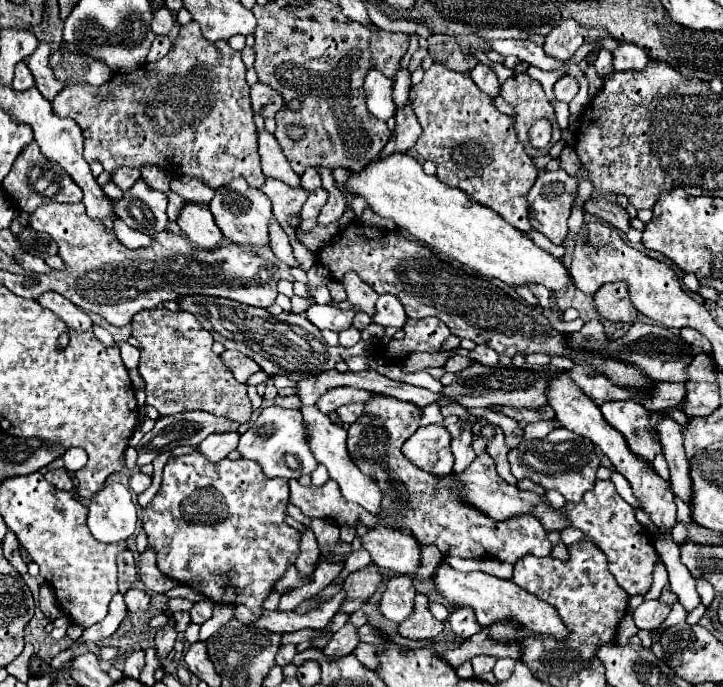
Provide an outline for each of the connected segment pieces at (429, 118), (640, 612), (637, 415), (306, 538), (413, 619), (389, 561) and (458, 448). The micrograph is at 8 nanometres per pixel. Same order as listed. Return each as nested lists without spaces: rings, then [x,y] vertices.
[[[433,63],[429,71],[425,71],[425,77],[421,83],[411,87],[409,103],[413,105],[413,111],[419,119],[419,125],[423,127],[423,135],[417,139],[415,149],[421,159],[437,163],[437,177],[457,189],[463,189],[471,195],[473,201],[493,209],[499,213],[505,221],[509,221],[513,227],[529,233],[529,207],[525,203],[525,195],[529,193],[529,187],[533,179],[537,177],[537,167],[531,161],[529,155],[525,155],[523,145],[517,141],[513,119],[505,113],[501,113],[493,99],[485,95],[481,89],[475,87],[471,77],[465,77],[463,73],[451,71],[439,63]]]
[[[657,599],[655,601],[643,601],[635,611],[633,611],[633,621],[639,629],[657,629],[661,627],[661,623],[667,619],[671,607],[659,603]]]
[[[637,399],[603,403],[601,411],[605,421],[625,437],[631,453],[651,465],[655,455],[661,453],[661,443],[649,425],[649,411]]]
[[[311,529],[301,531],[301,543],[299,543],[299,557],[295,561],[295,567],[301,575],[311,575],[315,571],[315,563],[319,559],[319,545]]]
[[[425,595],[415,597],[415,613],[397,627],[397,633],[407,639],[419,639],[419,641],[431,641],[443,631],[443,623],[435,621],[435,617],[427,609],[429,599]]]
[[[375,525],[361,535],[361,545],[369,551],[373,563],[383,569],[407,575],[421,567],[421,545],[409,533]]]
[[[469,415],[467,421],[459,421],[461,435],[455,437],[455,439],[451,439],[451,449],[453,449],[453,455],[455,455],[455,467],[453,469],[457,473],[465,471],[471,465],[471,461],[475,459],[475,453],[473,453],[471,445],[473,445],[473,425],[477,421],[479,419],[473,417],[473,415]]]

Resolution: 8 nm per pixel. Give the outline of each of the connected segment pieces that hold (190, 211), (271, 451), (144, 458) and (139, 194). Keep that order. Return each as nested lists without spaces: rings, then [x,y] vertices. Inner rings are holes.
[[[185,203],[177,213],[177,223],[195,245],[205,249],[215,249],[221,245],[223,235],[221,231],[217,231],[217,225],[207,205]]]
[[[271,405],[271,407],[267,407],[267,409],[261,411],[259,419],[255,421],[255,425],[245,435],[241,435],[237,451],[241,453],[241,457],[257,461],[263,467],[263,473],[267,477],[299,479],[301,475],[311,475],[315,471],[315,467],[319,465],[317,459],[311,453],[309,439],[303,433],[303,415],[301,415],[301,411],[299,409],[283,409],[283,407],[277,407],[277,405]],[[269,421],[271,421],[271,433],[269,435],[259,433],[259,429],[263,429]],[[287,453],[297,459],[297,463],[299,463],[297,469],[287,467],[287,459],[285,459]]]
[[[187,411],[187,413],[177,413],[177,415],[171,415],[171,417],[159,417],[155,421],[155,427],[149,433],[145,433],[145,437],[135,447],[137,449],[137,465],[141,467],[145,463],[151,463],[157,455],[161,455],[165,451],[171,451],[179,445],[197,447],[211,433],[225,433],[225,431],[237,431],[237,429],[239,429],[239,425],[235,421],[221,419],[221,417],[209,415],[205,411]]]
[[[143,179],[123,191],[121,199],[111,199],[115,213],[131,229],[147,235],[155,235],[167,229],[167,197],[161,191],[151,189]]]

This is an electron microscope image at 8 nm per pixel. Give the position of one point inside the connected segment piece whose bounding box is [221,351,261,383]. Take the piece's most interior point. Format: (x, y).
(242, 367)

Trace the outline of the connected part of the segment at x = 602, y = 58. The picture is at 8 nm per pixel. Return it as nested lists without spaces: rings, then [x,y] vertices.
[[[601,49],[601,51],[599,51],[599,57],[597,57],[597,61],[595,61],[595,67],[597,67],[597,75],[599,75],[601,79],[607,77],[607,75],[613,71],[613,65],[611,65],[611,53],[605,51],[605,49]]]

